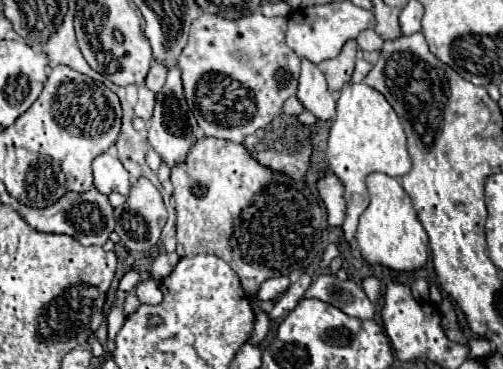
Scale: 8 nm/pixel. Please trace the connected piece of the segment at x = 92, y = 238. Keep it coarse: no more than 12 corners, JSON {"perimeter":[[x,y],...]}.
{"perimeter":[[95,187],[45,209],[21,205],[33,229],[105,245],[113,205]]}

